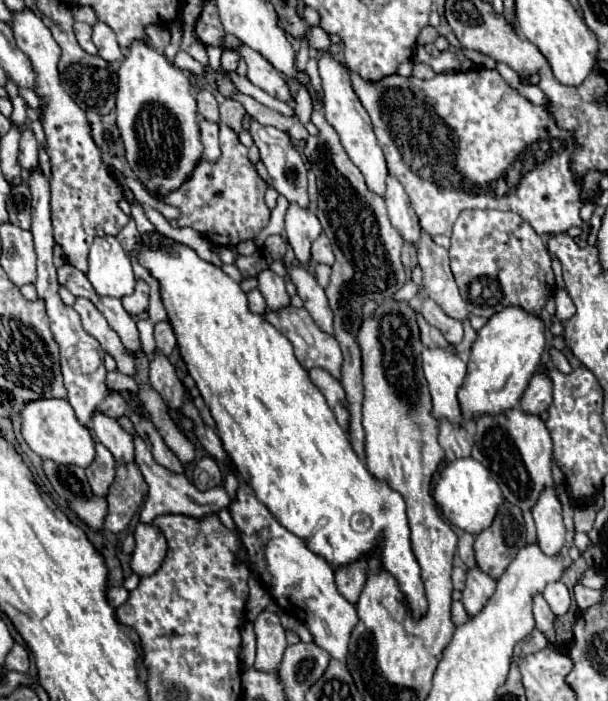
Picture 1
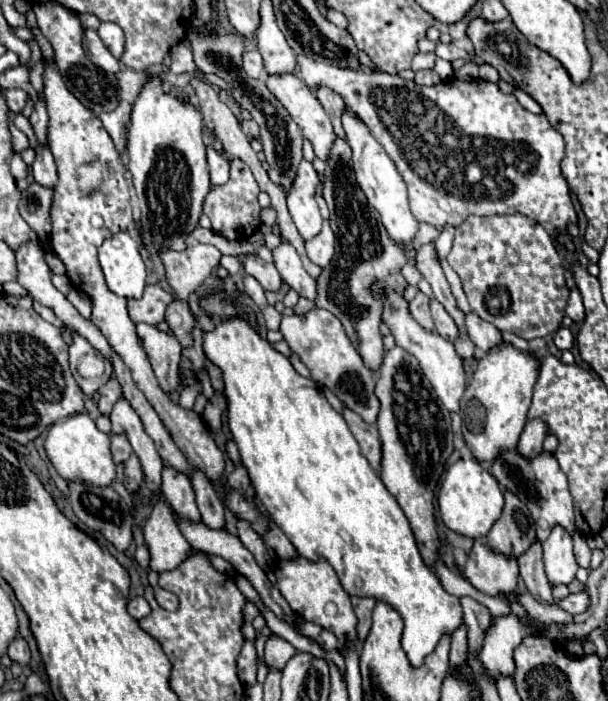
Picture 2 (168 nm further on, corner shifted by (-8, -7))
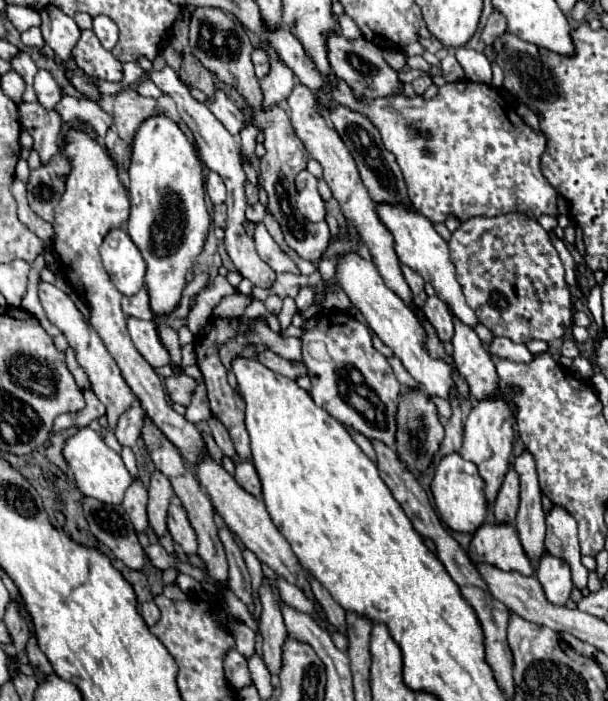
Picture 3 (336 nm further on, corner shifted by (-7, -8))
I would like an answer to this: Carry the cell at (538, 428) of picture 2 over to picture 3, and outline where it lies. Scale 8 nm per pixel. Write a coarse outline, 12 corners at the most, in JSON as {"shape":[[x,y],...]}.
{"shape":[[515,458],[521,506],[515,526],[527,556],[545,552],[545,514],[535,462]]}

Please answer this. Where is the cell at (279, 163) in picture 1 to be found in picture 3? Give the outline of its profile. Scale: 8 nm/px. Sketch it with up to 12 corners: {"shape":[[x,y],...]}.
{"shape":[[215,90],[209,110],[231,132],[239,134],[245,120],[223,90]]}

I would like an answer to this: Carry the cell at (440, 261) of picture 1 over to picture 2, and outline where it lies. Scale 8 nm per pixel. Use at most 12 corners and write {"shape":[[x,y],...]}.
{"shape":[[476,313],[464,315],[468,337],[482,353],[502,341],[500,331]]}

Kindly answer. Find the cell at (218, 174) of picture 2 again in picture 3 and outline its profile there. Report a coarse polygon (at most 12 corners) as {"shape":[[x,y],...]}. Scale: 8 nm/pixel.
{"shape":[[209,172],[205,188],[213,204],[225,202],[225,184]]}

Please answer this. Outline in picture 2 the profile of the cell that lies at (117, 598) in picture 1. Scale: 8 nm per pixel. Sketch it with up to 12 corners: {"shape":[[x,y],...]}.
{"shape":[[144,597],[128,599],[128,613],[142,619],[150,613]]}

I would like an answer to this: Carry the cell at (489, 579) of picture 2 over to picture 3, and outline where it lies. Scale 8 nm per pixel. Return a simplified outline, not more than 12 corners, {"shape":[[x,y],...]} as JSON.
{"shape":[[483,524],[469,556],[533,576],[515,526]]}

